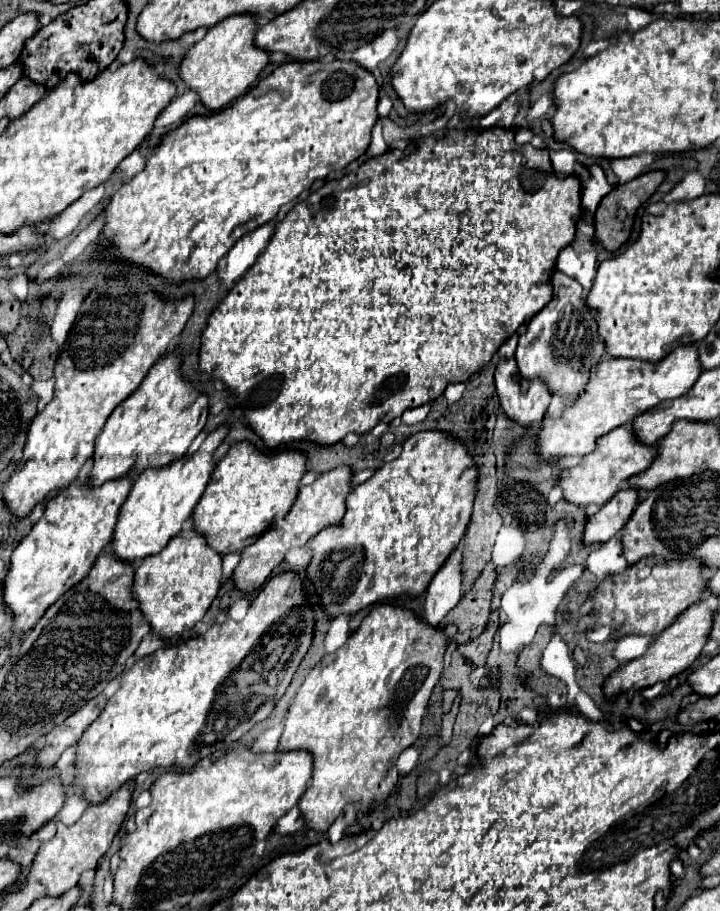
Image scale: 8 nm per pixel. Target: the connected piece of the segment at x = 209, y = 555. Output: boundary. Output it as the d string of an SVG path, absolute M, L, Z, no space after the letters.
M183 530L179 536L169 540L169 544L157 554L141 560L141 564L135 570L133 580L133 596L145 616L145 622L151 626L153 634L161 640L179 640L189 632L207 612L213 598L219 592L219 580L221 580L221 556L213 552L203 536L197 536L195 530Z

